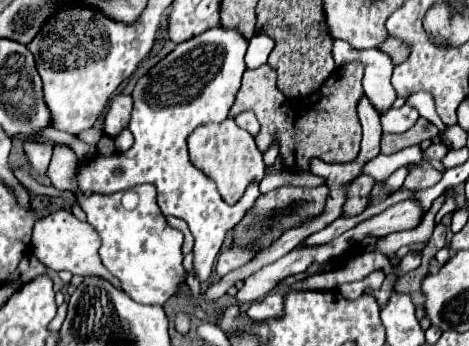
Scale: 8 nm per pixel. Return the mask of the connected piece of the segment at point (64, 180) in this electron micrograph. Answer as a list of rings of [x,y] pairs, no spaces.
[[[58,145],[53,149],[47,175],[52,185],[61,191],[79,191],[75,182],[75,172],[79,160],[68,145]]]

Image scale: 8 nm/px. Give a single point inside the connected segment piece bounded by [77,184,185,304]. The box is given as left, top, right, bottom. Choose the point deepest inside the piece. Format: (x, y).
(138, 246)

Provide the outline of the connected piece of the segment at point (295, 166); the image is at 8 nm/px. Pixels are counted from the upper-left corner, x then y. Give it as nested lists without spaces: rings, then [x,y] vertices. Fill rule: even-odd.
[[[357,62],[337,68],[325,80],[321,90],[295,104],[295,120],[291,120],[289,100],[275,86],[277,74],[273,68],[263,64],[257,70],[245,70],[241,90],[237,92],[229,116],[235,118],[247,110],[255,112],[261,122],[261,130],[255,137],[259,151],[265,153],[273,140],[279,140],[279,154],[291,170],[307,170],[311,158],[321,158],[327,163],[351,162],[359,154],[362,137],[361,124],[357,118],[357,102],[363,94],[361,78],[363,66]]]

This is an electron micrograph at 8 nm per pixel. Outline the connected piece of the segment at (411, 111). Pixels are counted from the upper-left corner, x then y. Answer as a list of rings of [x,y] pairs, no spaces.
[[[409,104],[401,108],[389,108],[387,112],[381,114],[382,130],[386,133],[403,133],[409,130],[419,120],[419,117],[419,112]]]

